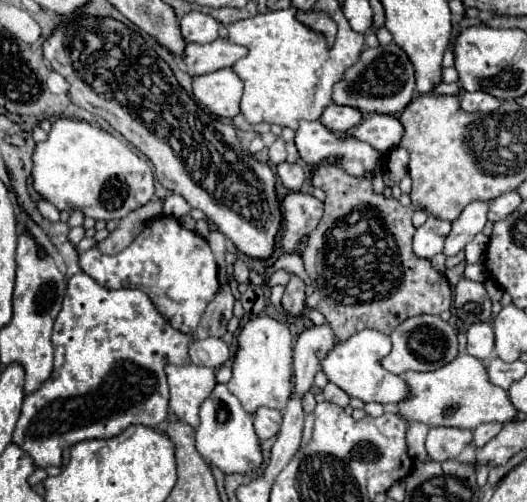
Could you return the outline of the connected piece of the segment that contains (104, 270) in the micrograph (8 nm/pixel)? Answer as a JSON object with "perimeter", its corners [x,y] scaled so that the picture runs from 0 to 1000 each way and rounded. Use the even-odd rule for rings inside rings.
{"perimeter":[[[298,432],[256,480],[222,508],[195,508],[184,492],[150,508],[150,532],[199,576],[260,572],[279,584],[298,620],[343,663],[370,663],[389,612],[404,600],[412,560],[412,520],[397,484],[370,460],[351,456],[328,432]]]}

